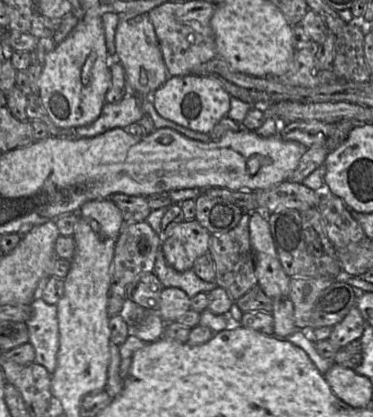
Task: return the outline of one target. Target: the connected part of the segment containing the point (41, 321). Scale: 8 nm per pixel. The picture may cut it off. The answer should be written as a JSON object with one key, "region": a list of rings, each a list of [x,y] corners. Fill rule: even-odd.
{"region":[[[35,298],[31,302],[32,315],[26,322],[29,342],[35,350],[35,362],[43,366],[51,375],[56,368],[57,354],[59,350],[59,331],[57,306],[49,305],[41,298]]]}

